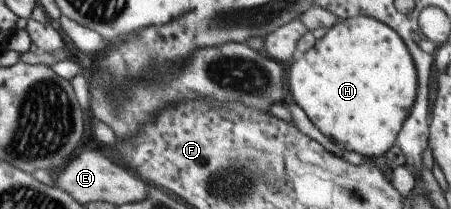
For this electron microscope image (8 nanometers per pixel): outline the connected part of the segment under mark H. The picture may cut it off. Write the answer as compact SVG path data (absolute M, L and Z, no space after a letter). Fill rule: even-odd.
M355 16L345 18L344 20L337 20L335 25L332 25L329 30L319 40L315 40L313 47L306 51L300 58L292 59L292 61L285 66L286 69L286 88L288 89L289 100L295 105L299 105L303 109L303 113L307 115L307 119L327 137L331 139L337 147L345 149L345 151L355 151L361 153L367 160L373 157L381 157L393 147L396 141L397 134L402 126L402 121L409 115L410 109L413 107L416 91L418 88L418 75L415 69L414 61L407 46L403 40L391 29L388 25L377 21L376 19L367 16Z

